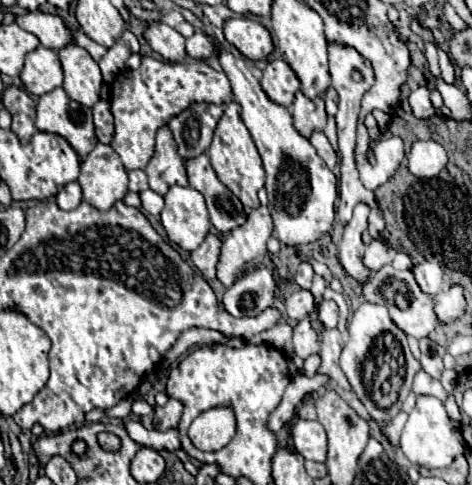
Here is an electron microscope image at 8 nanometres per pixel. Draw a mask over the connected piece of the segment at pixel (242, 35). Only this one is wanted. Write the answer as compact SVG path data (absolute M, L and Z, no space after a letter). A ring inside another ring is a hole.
M235 17L225 21L225 39L247 59L265 59L273 51L271 33L255 17Z

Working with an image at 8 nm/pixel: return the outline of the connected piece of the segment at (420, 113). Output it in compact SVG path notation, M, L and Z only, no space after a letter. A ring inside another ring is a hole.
M417 87L415 91L409 93L409 105L413 109L413 115L419 119L427 119L435 115L435 107L429 101L429 89L427 87Z

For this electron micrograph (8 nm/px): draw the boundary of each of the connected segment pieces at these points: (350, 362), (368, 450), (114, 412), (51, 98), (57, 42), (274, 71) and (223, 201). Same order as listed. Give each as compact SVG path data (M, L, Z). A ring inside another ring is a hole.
M365 301L365 303L361 303L361 307L353 313L353 319L351 319L351 323L349 323L349 341L347 341L347 345L345 345L343 353L341 353L341 369L343 369L343 373L347 375L347 379L349 379L351 387L353 387L353 391L355 391L357 397L359 397L359 401L361 401L361 403L367 407L367 411L371 413L371 417L373 417L375 421L385 421L385 419L391 419L391 417L395 417L395 415L399 413L399 405L401 405L401 401L403 401L403 399L405 399L405 397L412 391L413 377L415 377L415 373L417 373L417 369L419 369L419 361L411 355L409 345L407 345L407 335L393 323L393 319L389 317L387 307L383 307L383 305L375 305L375 303L367 303L367 301ZM385 331L393 333L395 339L401 341L401 345L403 345L403 353L405 353L405 359L407 359L407 363L405 363L407 375L405 375L405 385L403 385L401 391L399 391L399 401L397 401L393 407L389 407L389 409L379 409L373 401L369 401L369 395L367 395L365 389L363 389L363 381L361 381L361 365L363 365L363 361L367 359L367 353L369 353L369 349L371 349L373 339L375 339L377 335L385 333Z
M369 439L369 443L367 443L367 447L365 447L365 451L363 451L363 455L361 455L361 463L365 465L365 463L369 463L371 459L377 459L379 455L383 453L383 445L377 441L377 439Z
M122 399L117 405L105 410L108 417L124 419L131 412L132 399Z
M61 87L37 99L35 125L39 131L65 137L81 159L85 159L87 153L97 145L91 109L69 99Z
M25 13L25 15L17 15L17 25L23 27L25 31L33 33L41 41L41 45L49 47L49 49L61 49L61 47L73 43L69 27L57 15Z
M275 57L263 69L261 87L275 103L287 107L293 103L293 95L301 87L301 83L291 65L285 59Z
M205 153L187 161L185 169L189 185L205 197L211 225L219 233L231 233L235 227L241 227L247 221L243 203L219 181Z

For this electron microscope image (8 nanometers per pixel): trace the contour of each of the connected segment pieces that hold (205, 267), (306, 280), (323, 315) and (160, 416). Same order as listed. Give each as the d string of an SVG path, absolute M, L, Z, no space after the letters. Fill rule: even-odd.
M207 235L205 241L195 249L191 251L191 261L193 265L203 273L203 277L207 279L213 279L215 277L215 265L219 261L219 247L221 247L221 241L217 235Z
M301 263L297 273L295 273L295 283L301 287L301 289L309 289L311 287L311 281L313 281L313 269L309 263Z
M325 301L321 303L319 307L319 319L323 323L325 329L333 329L337 327L337 321L339 321L339 307L335 301Z
M169 395L169 401L163 407L155 407L155 419L153 425L157 431L169 431L179 425L179 419L183 415L183 405Z

